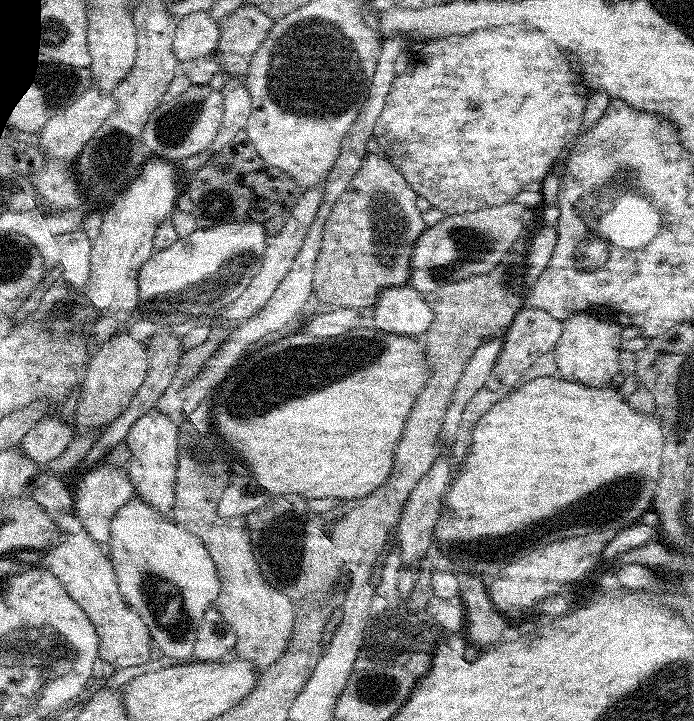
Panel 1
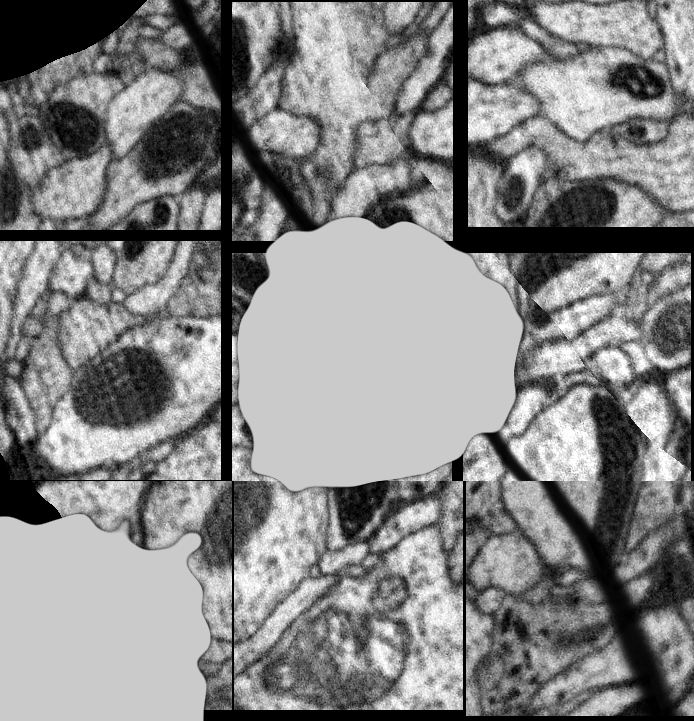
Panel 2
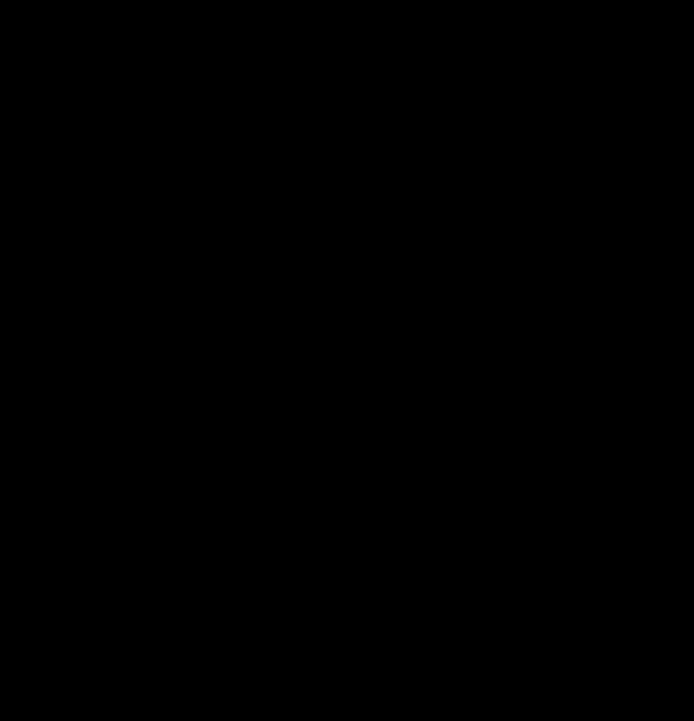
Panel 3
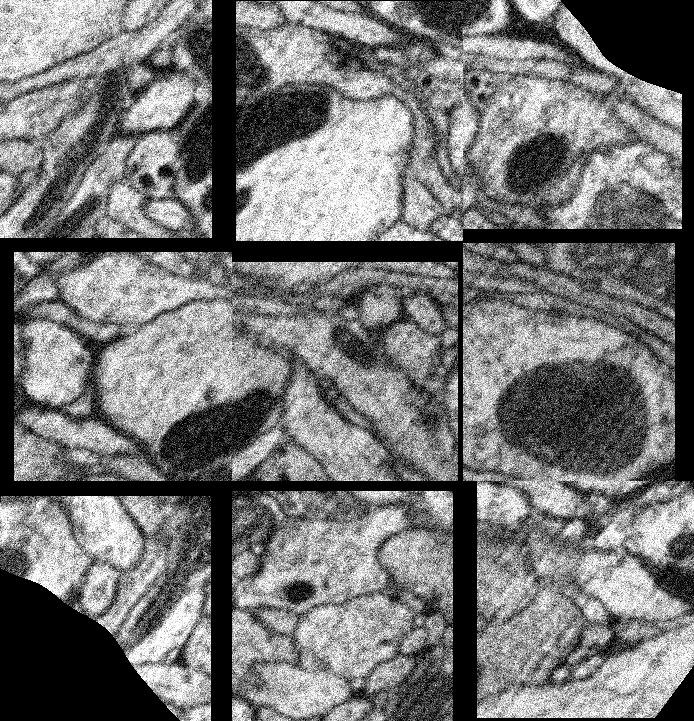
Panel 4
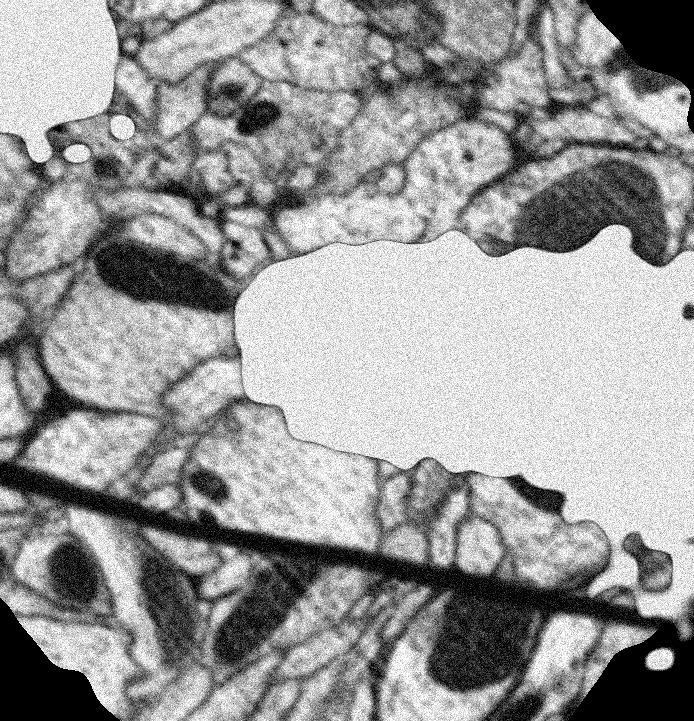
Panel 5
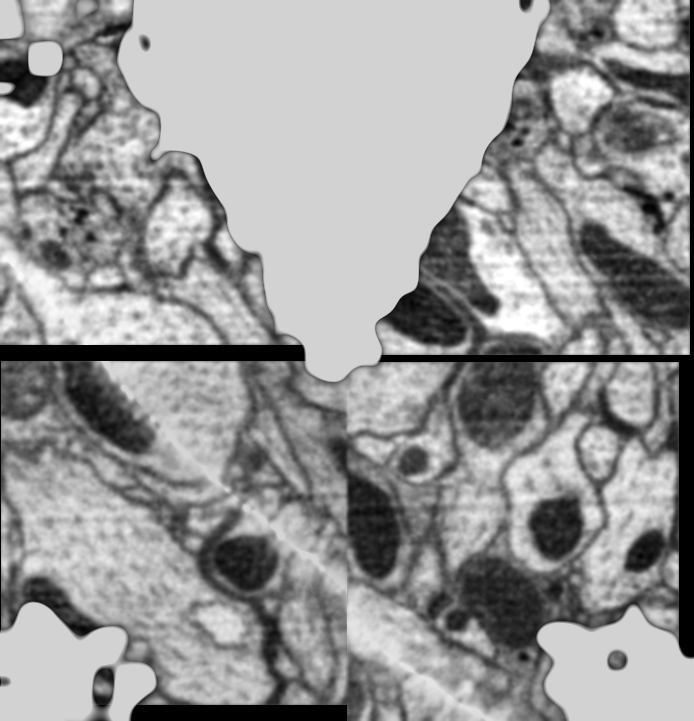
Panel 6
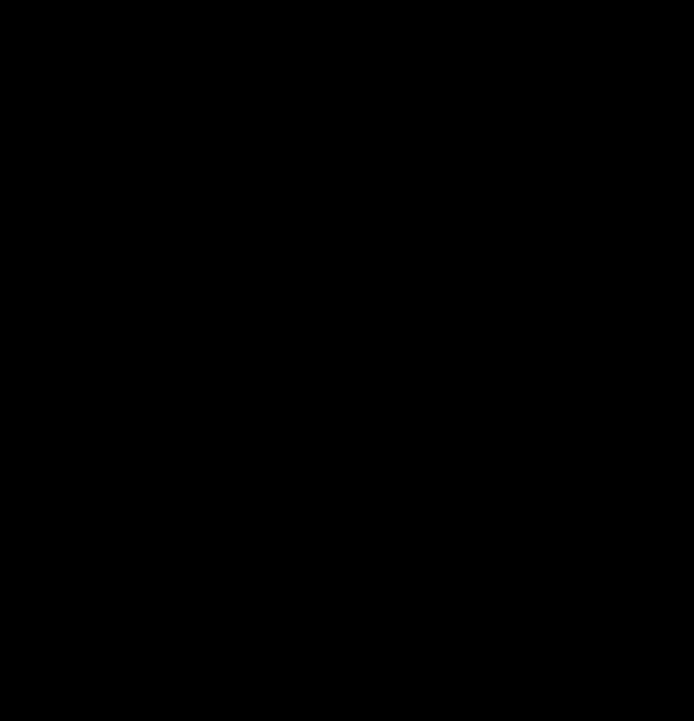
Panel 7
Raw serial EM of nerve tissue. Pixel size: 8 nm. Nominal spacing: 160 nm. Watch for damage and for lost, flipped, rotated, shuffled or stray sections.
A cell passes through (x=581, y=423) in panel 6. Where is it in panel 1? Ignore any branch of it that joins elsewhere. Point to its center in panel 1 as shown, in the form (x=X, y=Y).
(x=162, y=573)

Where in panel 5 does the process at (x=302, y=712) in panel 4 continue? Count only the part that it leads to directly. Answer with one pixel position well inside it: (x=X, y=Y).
(x=218, y=30)

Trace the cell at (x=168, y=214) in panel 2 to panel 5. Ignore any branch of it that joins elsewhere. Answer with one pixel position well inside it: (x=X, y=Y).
(x=307, y=51)

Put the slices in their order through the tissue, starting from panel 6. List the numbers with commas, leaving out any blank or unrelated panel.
6, 1, 2, 4, 5

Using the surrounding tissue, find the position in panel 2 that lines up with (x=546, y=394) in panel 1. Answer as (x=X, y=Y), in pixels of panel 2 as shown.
(x=522, y=511)

